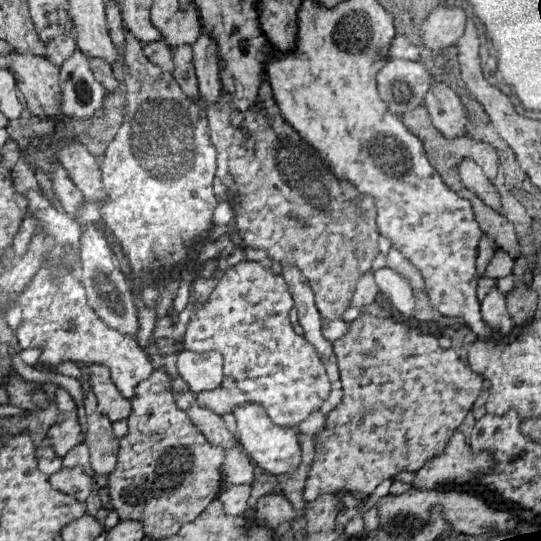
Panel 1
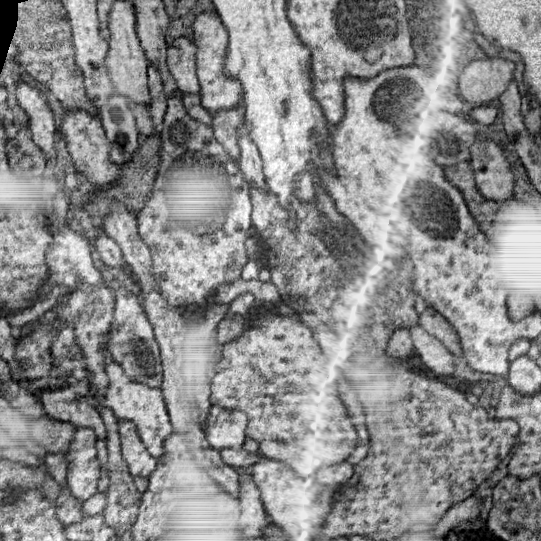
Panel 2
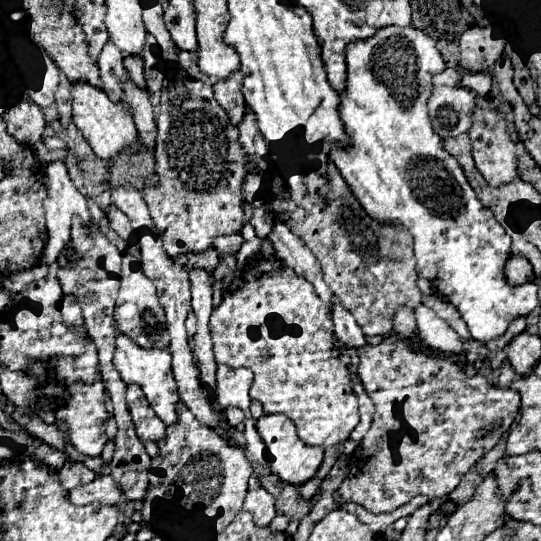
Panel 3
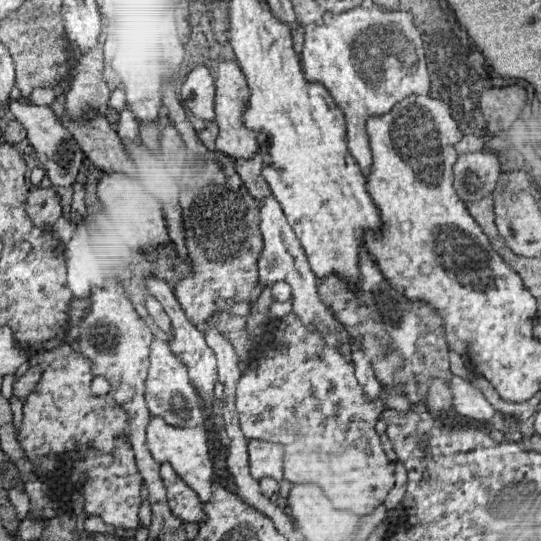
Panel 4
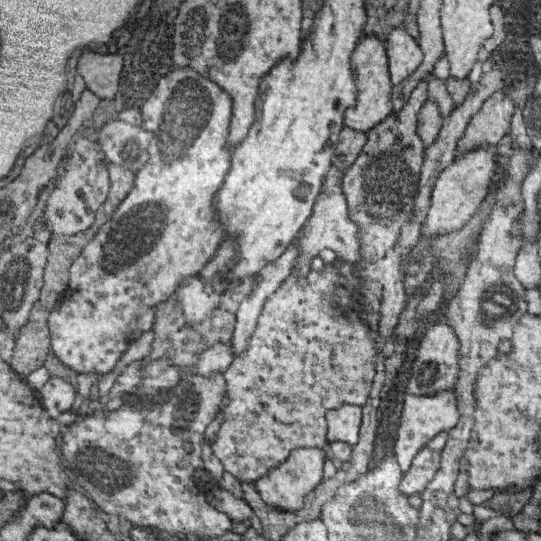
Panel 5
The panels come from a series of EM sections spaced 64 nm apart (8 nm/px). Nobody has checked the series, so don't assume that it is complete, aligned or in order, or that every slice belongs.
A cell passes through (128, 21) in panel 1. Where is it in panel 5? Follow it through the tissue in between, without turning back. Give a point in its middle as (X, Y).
(403, 55)

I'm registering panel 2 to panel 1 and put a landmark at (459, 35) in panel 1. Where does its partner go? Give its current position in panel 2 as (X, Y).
(504, 89)

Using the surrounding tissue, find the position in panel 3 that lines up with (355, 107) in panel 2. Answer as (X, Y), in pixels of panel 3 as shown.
(352, 62)

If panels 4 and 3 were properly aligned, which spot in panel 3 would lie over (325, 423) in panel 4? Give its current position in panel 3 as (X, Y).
(297, 354)

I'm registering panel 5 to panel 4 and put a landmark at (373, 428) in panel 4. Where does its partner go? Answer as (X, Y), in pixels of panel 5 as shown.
(236, 394)

